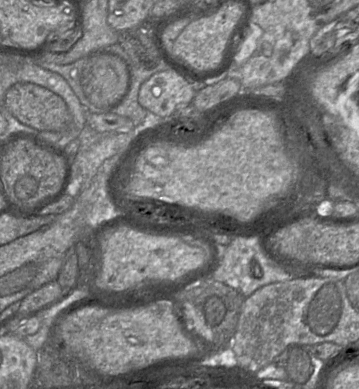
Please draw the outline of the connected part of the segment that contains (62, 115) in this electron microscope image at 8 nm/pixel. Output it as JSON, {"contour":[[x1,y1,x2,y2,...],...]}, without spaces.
{"contour":[[16,83,7,90,5,103,12,116,37,131,60,131,70,126,64,101,40,86]]}

